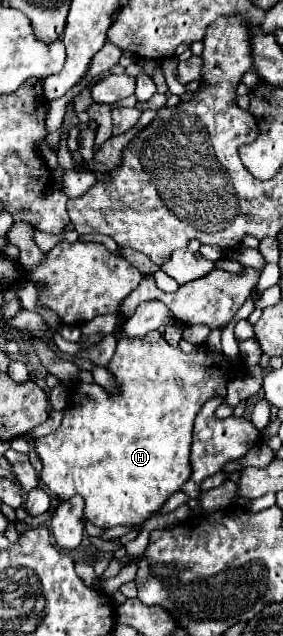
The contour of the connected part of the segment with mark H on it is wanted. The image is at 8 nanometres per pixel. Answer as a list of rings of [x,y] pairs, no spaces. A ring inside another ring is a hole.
[[[151,332],[143,338],[119,338],[115,356],[107,368],[117,376],[119,394],[109,394],[97,384],[79,382],[73,402],[81,404],[83,410],[71,410],[69,406],[63,412],[59,430],[37,438],[37,454],[43,462],[39,478],[61,500],[69,500],[75,494],[83,496],[85,518],[97,528],[129,526],[141,530],[143,522],[157,514],[167,498],[189,480],[189,450],[195,416],[209,398],[225,396],[227,382],[235,378],[235,370],[225,354],[211,350],[207,344],[185,354],[169,346],[159,332]]]

